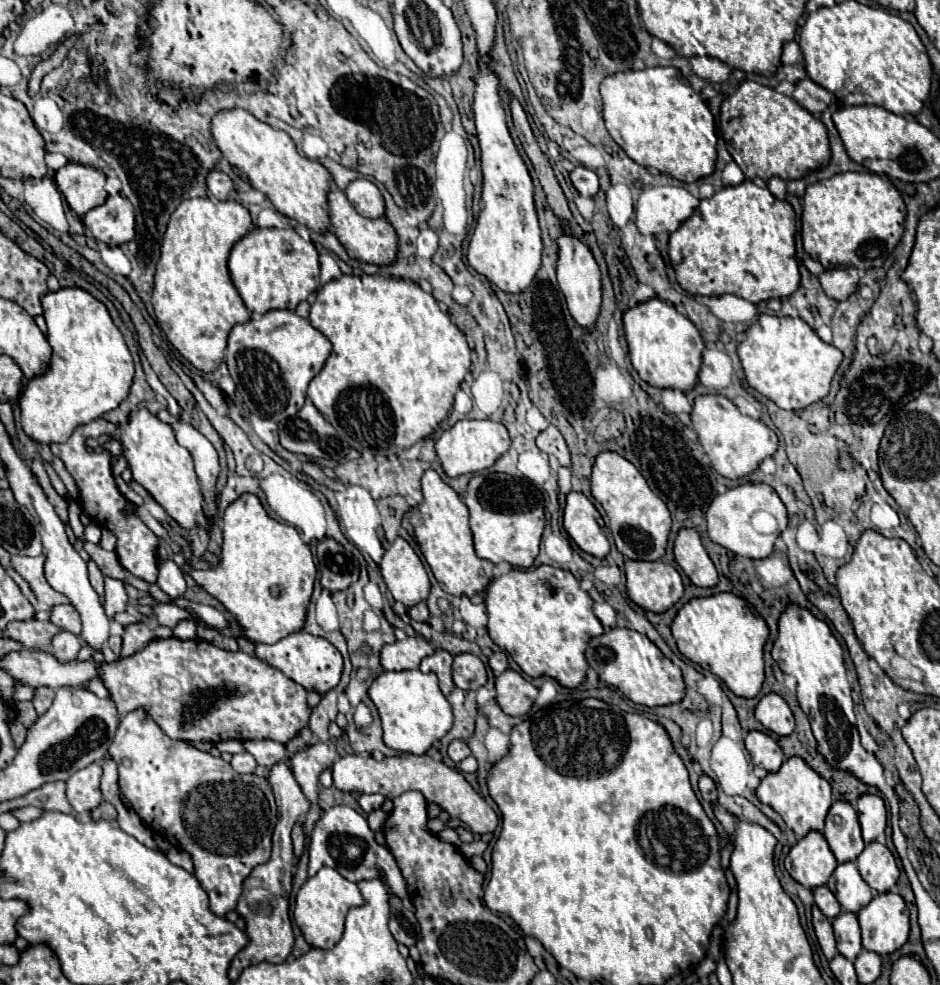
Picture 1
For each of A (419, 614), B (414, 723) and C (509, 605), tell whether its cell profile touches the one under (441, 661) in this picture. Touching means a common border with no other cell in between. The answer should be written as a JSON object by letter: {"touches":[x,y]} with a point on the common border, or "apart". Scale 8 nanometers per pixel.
{"A":"apart","B":{"touches":[437,680]},"C":"apart"}

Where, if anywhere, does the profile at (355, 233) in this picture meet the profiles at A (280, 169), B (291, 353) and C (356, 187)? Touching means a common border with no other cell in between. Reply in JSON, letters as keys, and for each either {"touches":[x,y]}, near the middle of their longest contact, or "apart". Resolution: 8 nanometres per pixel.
{"A":{"touches":[328,208]},"B":"apart","C":{"touches":[357,211]}}

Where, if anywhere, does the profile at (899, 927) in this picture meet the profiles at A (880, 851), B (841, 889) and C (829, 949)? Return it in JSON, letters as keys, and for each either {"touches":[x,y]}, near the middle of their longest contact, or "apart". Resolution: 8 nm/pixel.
{"A":{"touches":[884,891]},"B":{"touches":[866,903]},"C":"apart"}

